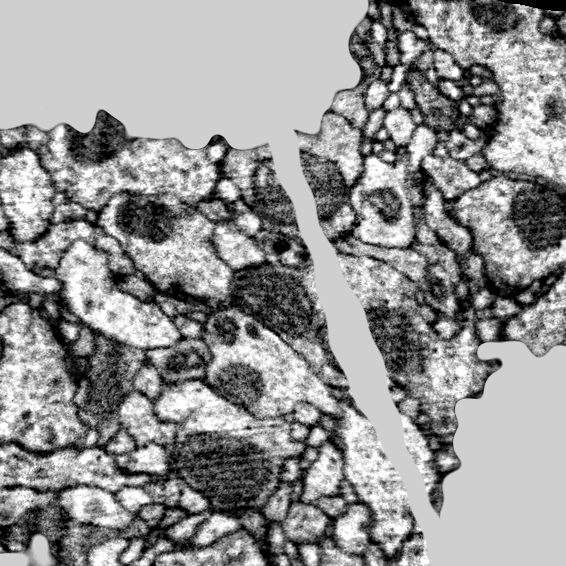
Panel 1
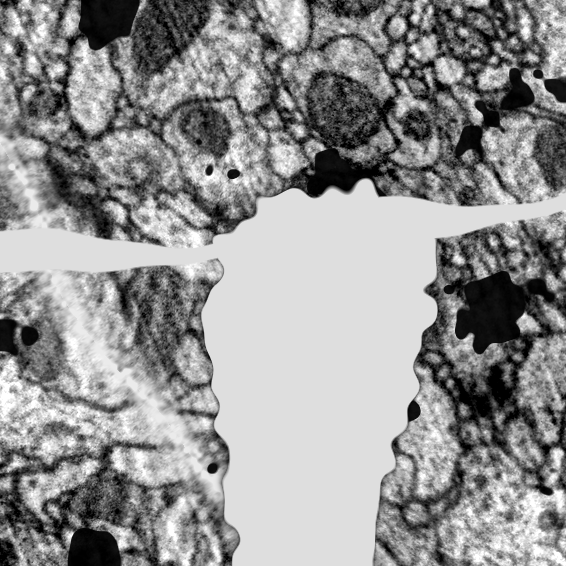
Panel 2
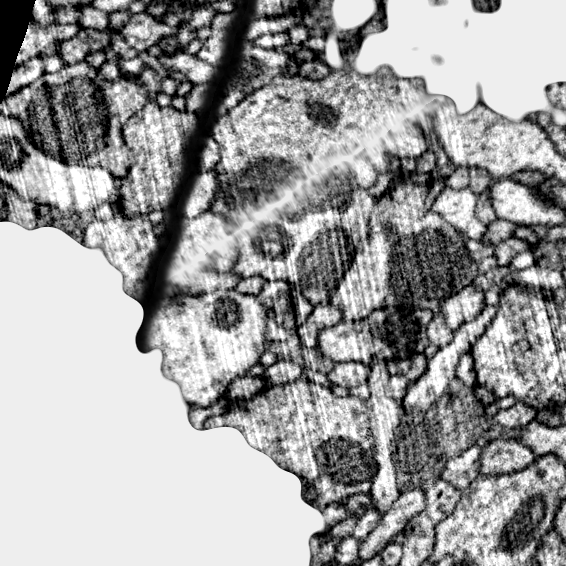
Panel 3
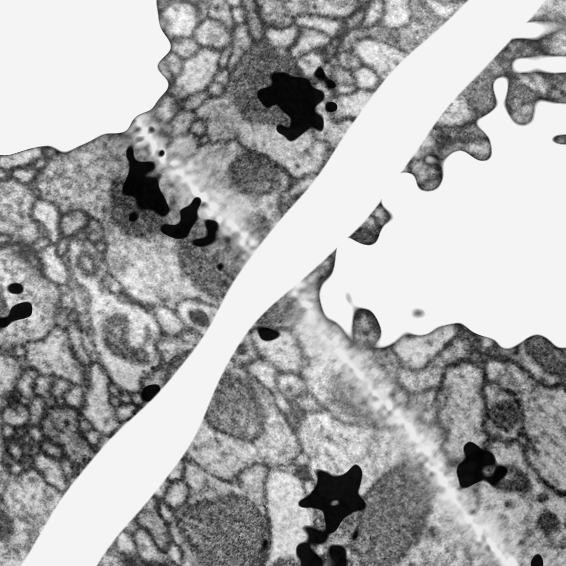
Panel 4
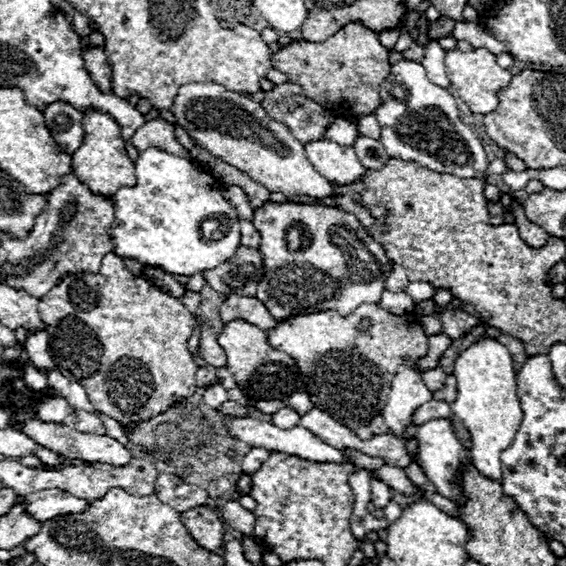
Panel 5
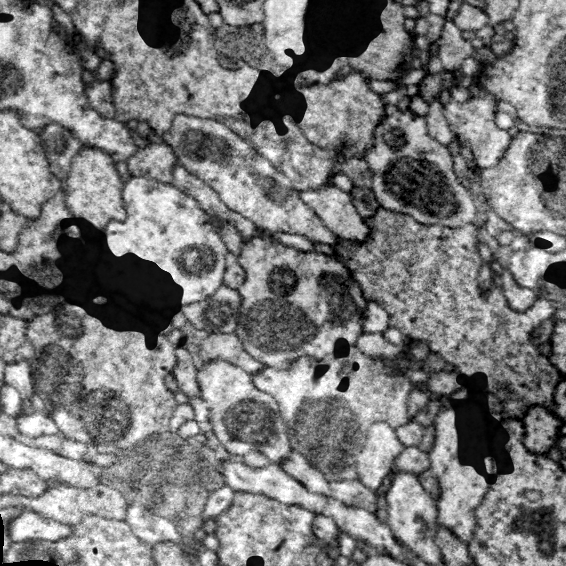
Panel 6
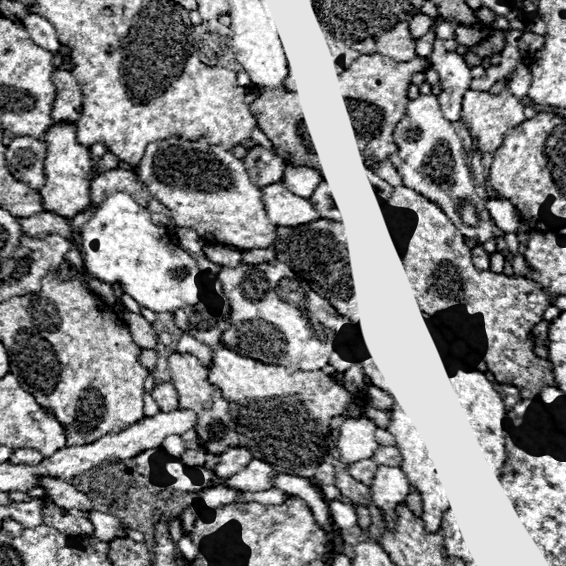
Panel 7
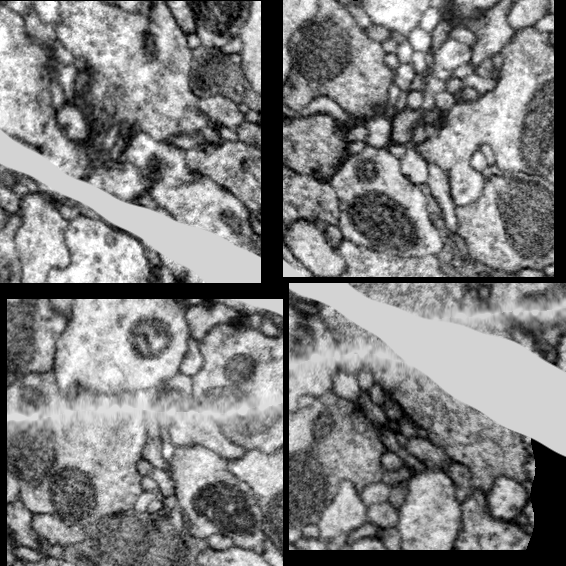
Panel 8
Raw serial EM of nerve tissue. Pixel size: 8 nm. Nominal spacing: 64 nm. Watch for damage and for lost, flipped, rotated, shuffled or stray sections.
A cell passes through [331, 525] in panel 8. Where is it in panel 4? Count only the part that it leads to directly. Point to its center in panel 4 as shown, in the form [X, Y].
[198, 71]

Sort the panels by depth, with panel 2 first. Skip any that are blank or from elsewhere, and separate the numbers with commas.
2, 1, 4, 7, 3, 5, 6, 8

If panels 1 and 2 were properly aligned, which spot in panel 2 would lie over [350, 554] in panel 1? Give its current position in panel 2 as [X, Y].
[387, 502]

